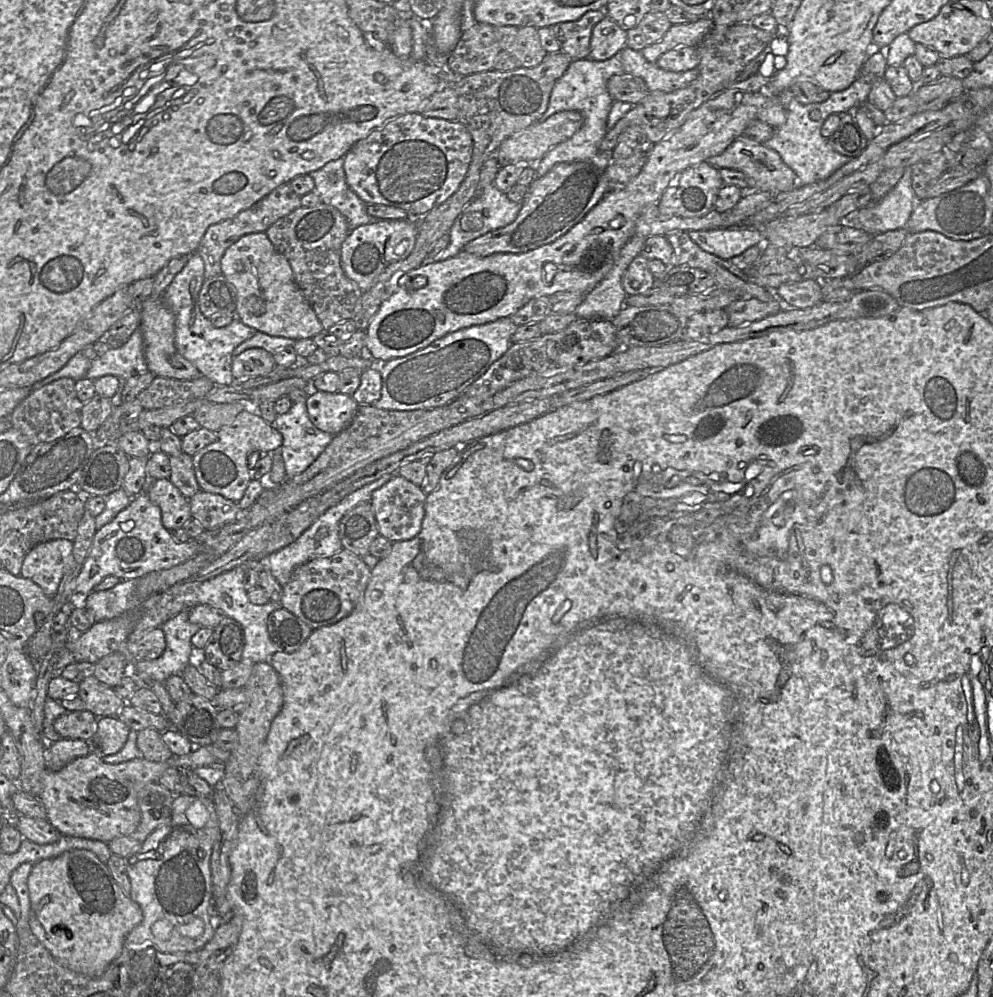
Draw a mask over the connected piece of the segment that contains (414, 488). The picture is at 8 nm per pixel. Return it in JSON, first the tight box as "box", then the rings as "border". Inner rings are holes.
{"box":[372,475,427,542],"border":[[[395,475],[382,487],[372,493],[373,507],[379,534],[391,542],[409,540],[419,534],[425,515],[427,494],[422,488],[400,475]]]}

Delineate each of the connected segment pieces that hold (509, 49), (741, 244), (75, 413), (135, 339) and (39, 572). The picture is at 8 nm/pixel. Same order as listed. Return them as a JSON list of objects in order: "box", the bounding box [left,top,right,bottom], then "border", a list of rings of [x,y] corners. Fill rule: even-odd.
[{"box":[493,27,548,67],"border":[[[493,27],[495,27],[495,35],[501,49],[516,58],[522,67],[535,67],[548,54],[540,43],[538,29],[535,27]]]},{"box":[689,226,765,260],"border":[[[761,226],[690,230],[689,237],[704,251],[729,260],[751,246],[765,243]]]},{"box":[10,377,84,445],"border":[[[63,377],[33,390],[14,408],[10,415],[11,426],[32,445],[53,441],[79,427],[84,403],[77,397],[75,384],[74,379]]]},{"box":[86,328,148,380],"border":[[[137,328],[125,344],[110,348],[104,355],[91,360],[86,377],[96,380],[105,375],[113,375],[126,380],[148,371],[142,332]]]},{"box":[21,539,76,597],"border":[[[55,539],[36,545],[26,555],[21,576],[36,583],[43,592],[53,597],[64,575],[76,566],[73,541]]]}]

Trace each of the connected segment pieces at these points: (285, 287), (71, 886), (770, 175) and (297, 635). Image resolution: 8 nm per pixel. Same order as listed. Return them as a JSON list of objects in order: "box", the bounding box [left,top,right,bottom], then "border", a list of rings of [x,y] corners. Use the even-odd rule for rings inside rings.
[{"box":[221,232,324,340],"border":[[[265,232],[250,233],[228,247],[221,259],[221,270],[236,290],[236,317],[245,325],[271,336],[295,340],[312,339],[324,328],[312,306],[295,282],[290,263],[271,243]]]},{"box":[28,849,143,976],"border":[[[73,849],[33,864],[28,889],[31,903],[29,926],[32,932],[60,963],[84,976],[102,975],[124,950],[127,935],[143,919],[140,906],[123,892],[107,865],[89,850]]]},{"box":[706,135,799,193],"border":[[[743,135],[736,138],[721,153],[709,157],[706,161],[718,169],[728,168],[742,172],[746,176],[748,190],[778,193],[792,190],[799,184],[794,171],[783,162],[775,150]]]},{"box":[267,608,313,652],"border":[[[285,608],[273,611],[267,619],[270,638],[282,652],[294,652],[309,638],[313,629]]]}]

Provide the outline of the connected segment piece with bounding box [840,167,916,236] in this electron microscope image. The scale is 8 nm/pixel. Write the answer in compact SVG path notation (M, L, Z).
M911 167L904 169L903 176L893 189L878 203L871 203L865 208L855 210L846 215L840 222L843 225L865 231L875 236L887 231L906 228L907 222L915 208L916 197L911 184Z

